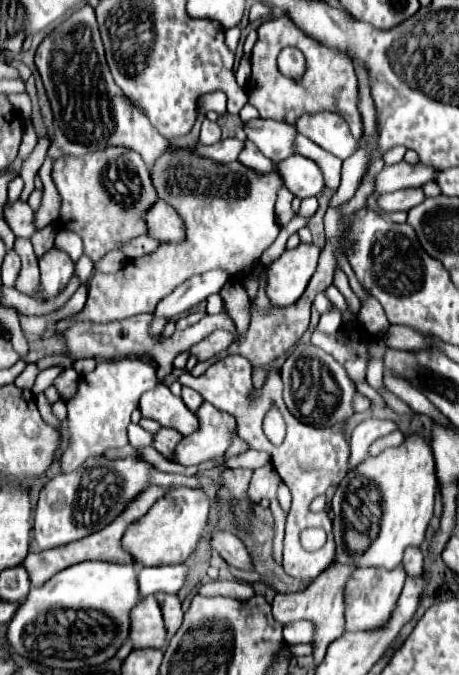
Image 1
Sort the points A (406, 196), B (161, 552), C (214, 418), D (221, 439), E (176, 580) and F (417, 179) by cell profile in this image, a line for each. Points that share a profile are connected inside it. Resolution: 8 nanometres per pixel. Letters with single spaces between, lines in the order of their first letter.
A
B
C D
E
F

